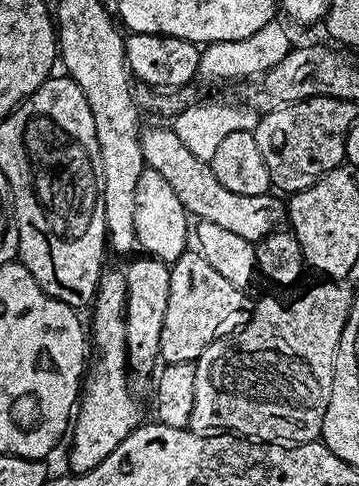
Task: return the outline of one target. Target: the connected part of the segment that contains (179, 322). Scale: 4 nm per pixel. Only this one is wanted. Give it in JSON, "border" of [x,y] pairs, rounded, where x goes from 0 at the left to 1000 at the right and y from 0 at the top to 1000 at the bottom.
{"border":[[[543,512],[510,516],[474,551],[474,611],[451,658],[446,739],[457,747],[532,747],[602,698],[688,669],[708,623],[671,593],[616,570]]]}

